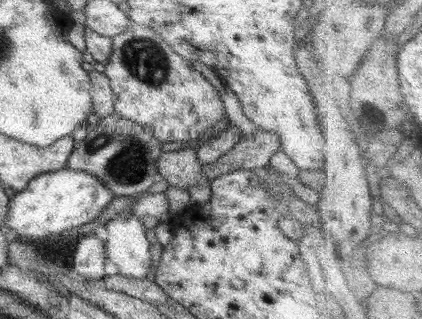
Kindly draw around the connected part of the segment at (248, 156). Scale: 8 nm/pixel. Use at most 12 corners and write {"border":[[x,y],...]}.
{"border":[[273,131],[240,139],[202,167],[213,180],[234,170],[267,167],[280,150]]}

